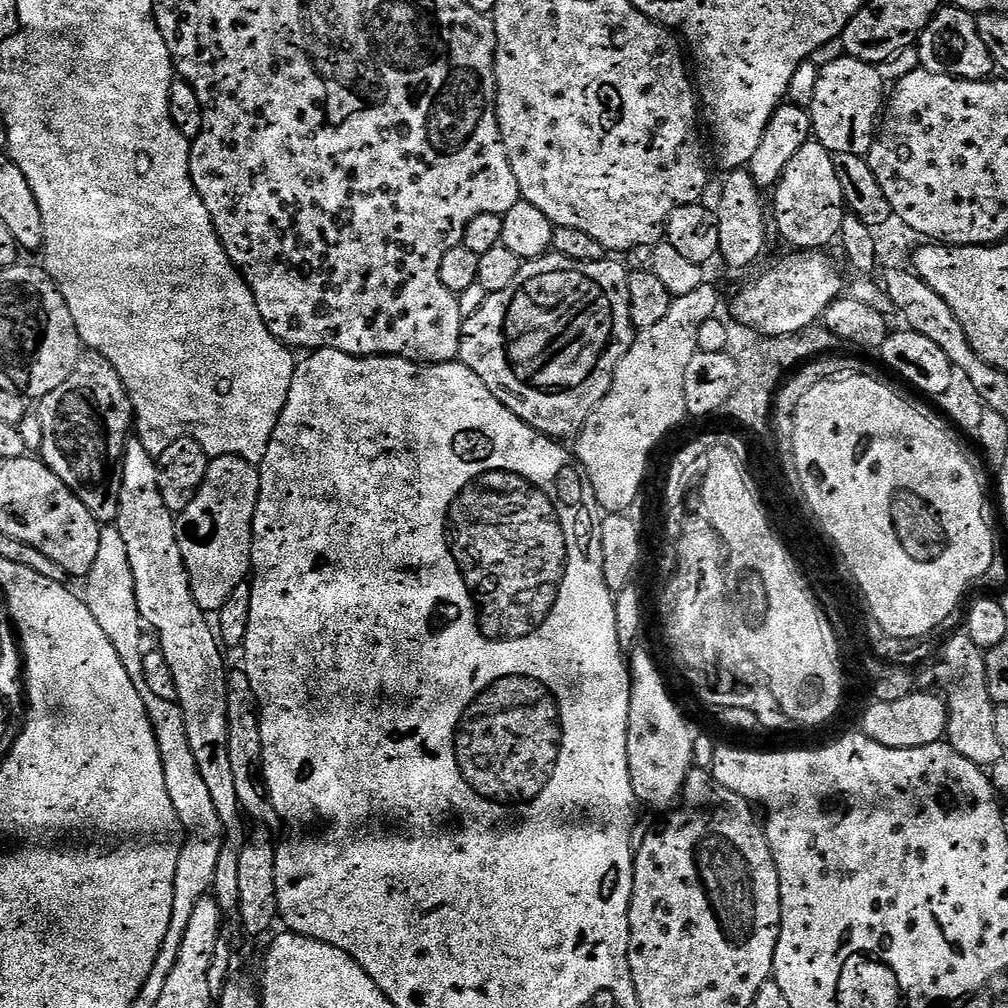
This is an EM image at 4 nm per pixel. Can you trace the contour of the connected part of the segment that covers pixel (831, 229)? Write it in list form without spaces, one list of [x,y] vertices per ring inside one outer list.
[[[813,138],[806,142],[806,146],[802,146],[802,150],[798,150],[798,154],[794,154],[794,158],[790,158],[790,162],[786,166],[786,170],[782,174],[782,178],[776,183],[774,195],[776,201],[771,201],[770,208],[776,211],[776,224],[774,220],[774,228],[780,231],[780,236],[788,244],[793,244],[796,250],[824,250],[827,244],[837,239],[840,235],[840,227],[846,213],[844,207],[844,199],[842,198],[842,186],[838,183],[838,174],[834,174],[834,162],[832,161],[833,153],[826,150],[826,146],[822,146],[820,141]]]

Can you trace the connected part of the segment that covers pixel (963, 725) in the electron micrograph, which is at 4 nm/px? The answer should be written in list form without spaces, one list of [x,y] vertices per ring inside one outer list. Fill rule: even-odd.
[[[960,630],[957,636],[943,641],[931,667],[933,666],[932,676],[945,688],[943,691],[948,701],[947,743],[958,750],[962,758],[970,758],[970,762],[988,770],[999,760],[1005,759],[1006,753],[1002,750],[1002,742],[998,742],[998,733],[994,731],[997,705],[992,703],[988,689],[985,655],[985,649],[974,646],[967,631]]]

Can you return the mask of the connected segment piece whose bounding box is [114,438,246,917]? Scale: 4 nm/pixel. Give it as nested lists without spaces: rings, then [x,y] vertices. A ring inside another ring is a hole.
[[[129,439],[124,447],[122,462],[122,494],[118,494],[118,518],[115,525],[118,534],[126,542],[126,554],[130,554],[130,570],[134,570],[136,597],[141,621],[156,631],[160,639],[158,651],[164,655],[171,672],[174,686],[178,686],[178,698],[182,714],[186,718],[186,738],[190,738],[190,751],[198,762],[198,774],[206,782],[206,791],[218,810],[218,822],[222,822],[224,845],[218,858],[218,870],[214,874],[211,895],[220,903],[225,917],[237,915],[240,899],[240,859],[246,839],[246,816],[238,802],[238,789],[234,786],[234,766],[230,766],[230,730],[226,718],[226,690],[229,669],[224,668],[224,656],[220,653],[221,641],[214,631],[209,617],[194,602],[186,562],[182,550],[178,550],[176,516],[162,502],[162,490],[158,490],[158,466],[156,456],[146,450],[143,439]]]

